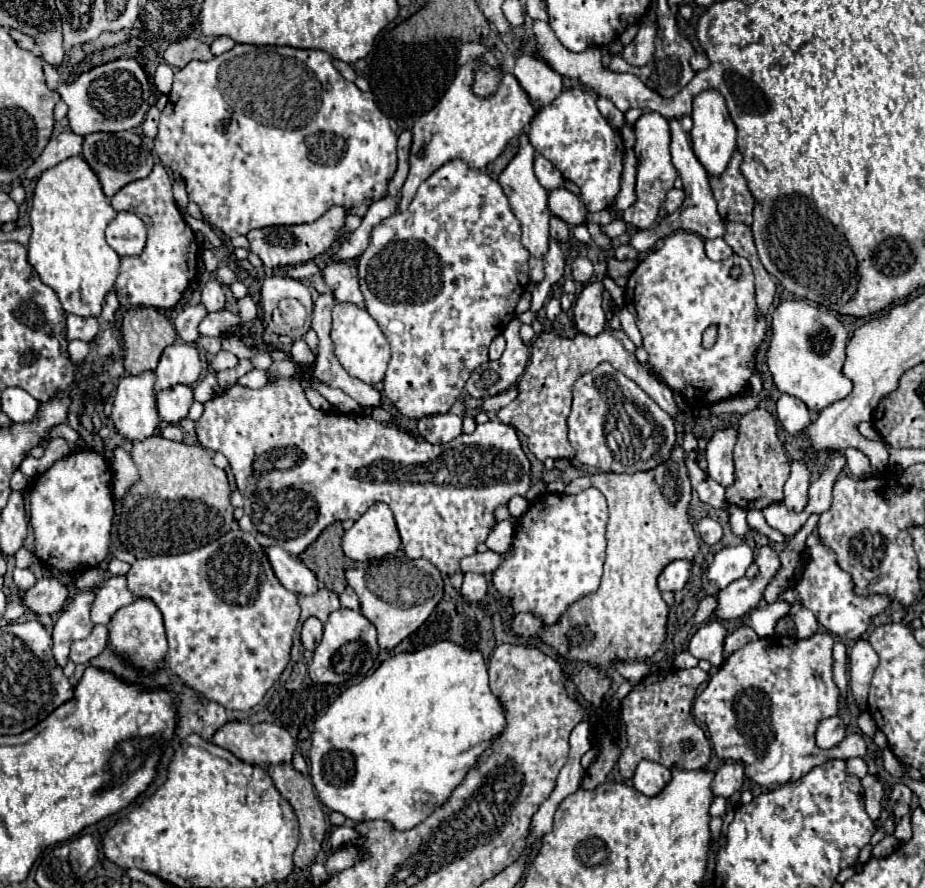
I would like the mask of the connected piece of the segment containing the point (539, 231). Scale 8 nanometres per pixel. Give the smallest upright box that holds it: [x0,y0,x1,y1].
[499,135,549,285]

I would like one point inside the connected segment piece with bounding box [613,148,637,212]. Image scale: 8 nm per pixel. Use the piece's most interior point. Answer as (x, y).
(626, 198)

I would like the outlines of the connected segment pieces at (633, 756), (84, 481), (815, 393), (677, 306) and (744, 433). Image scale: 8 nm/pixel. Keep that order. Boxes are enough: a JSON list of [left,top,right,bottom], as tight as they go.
[[617,667,711,779],[29,451,113,571],[767,301,851,413],[629,231,769,403],[725,409,789,509]]

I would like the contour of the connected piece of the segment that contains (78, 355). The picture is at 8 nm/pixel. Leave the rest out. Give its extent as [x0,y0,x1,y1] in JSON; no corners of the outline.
[67,341,89,363]

